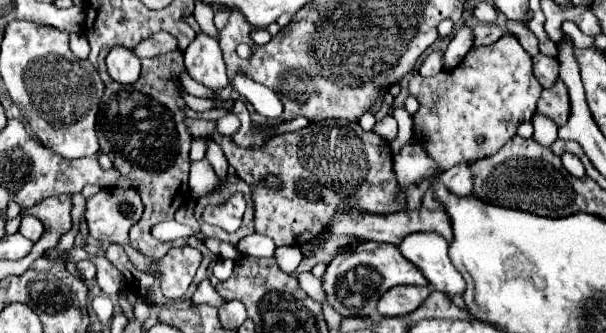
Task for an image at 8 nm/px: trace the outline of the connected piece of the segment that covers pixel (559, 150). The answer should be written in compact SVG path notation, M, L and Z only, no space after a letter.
M555 140L553 142L553 148L551 148L557 156L561 156L563 152L575 152L575 154L579 154L579 156L583 156L585 158L585 154L581 152L581 148L579 148L579 144L575 144L575 142L567 142L567 140Z

